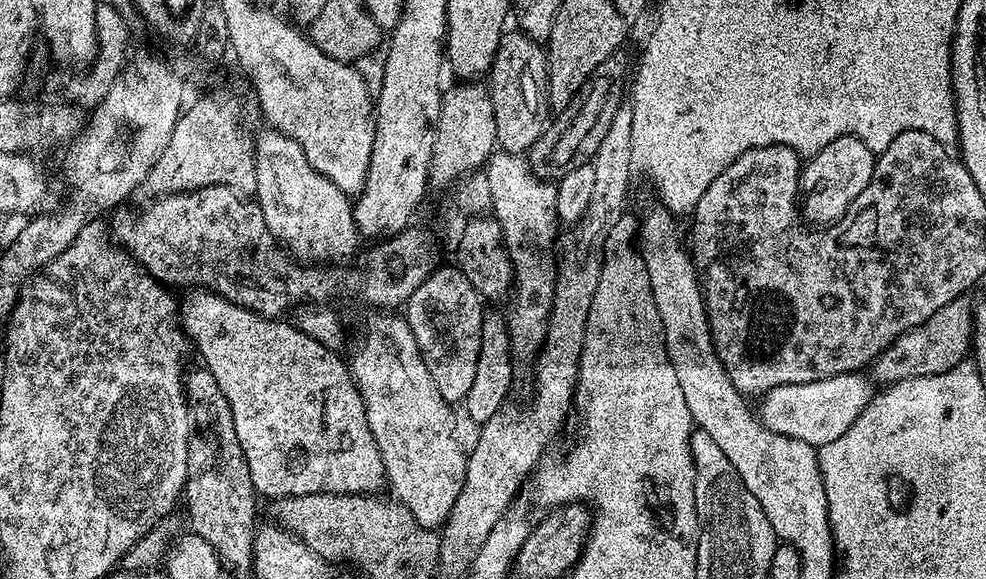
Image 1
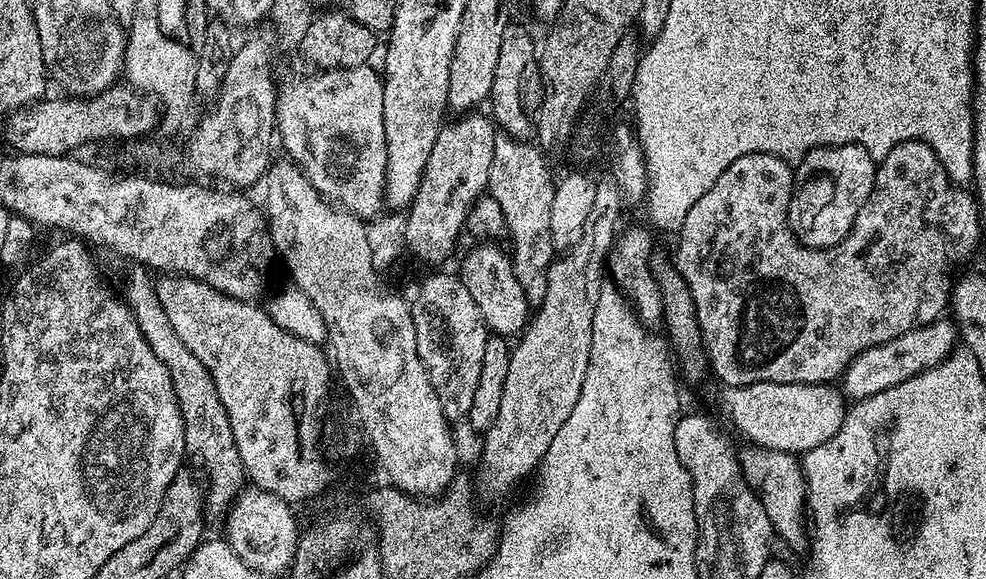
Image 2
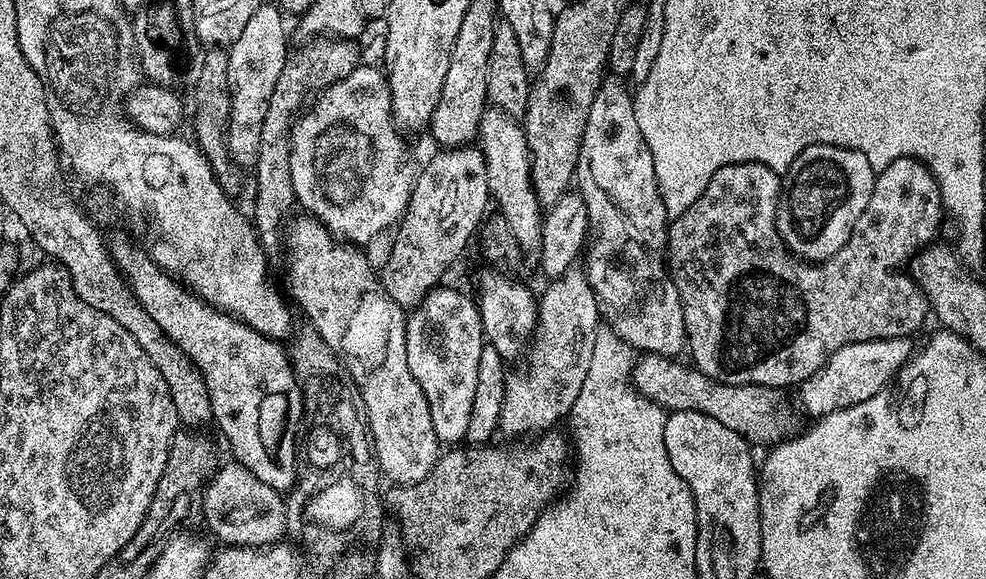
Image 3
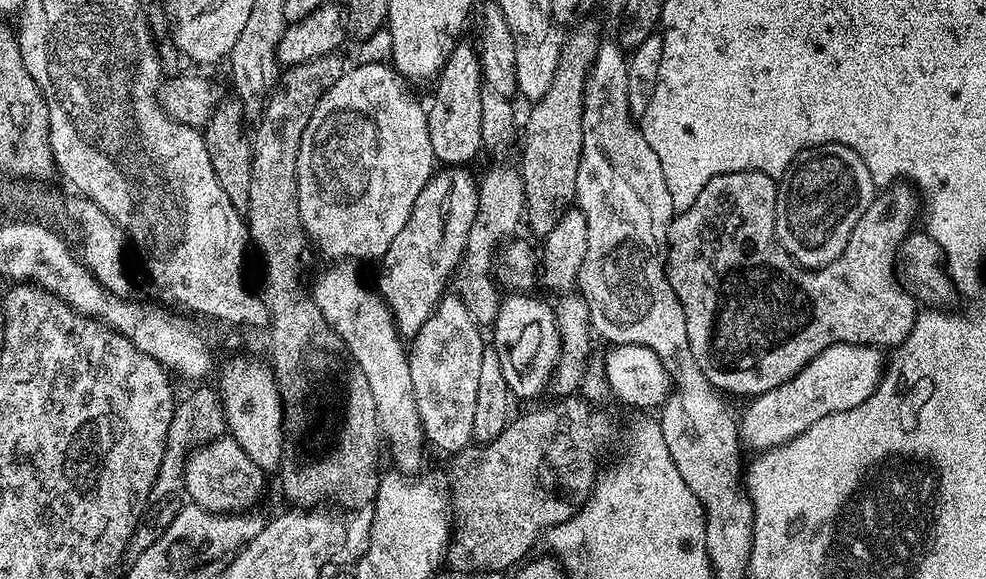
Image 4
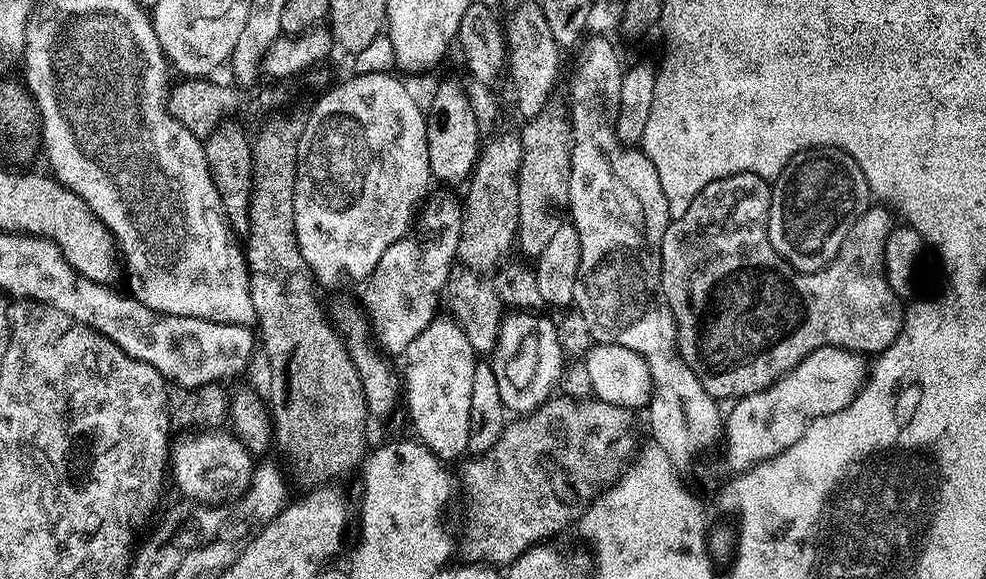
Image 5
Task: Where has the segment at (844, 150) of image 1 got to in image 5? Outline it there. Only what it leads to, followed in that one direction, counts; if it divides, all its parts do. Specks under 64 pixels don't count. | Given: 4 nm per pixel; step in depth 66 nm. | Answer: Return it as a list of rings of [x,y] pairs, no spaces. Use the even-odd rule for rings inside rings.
[[[807,148],[793,156],[772,184],[768,237],[785,262],[805,274],[816,272],[836,257],[850,226],[868,207],[868,183],[850,154],[837,148]]]

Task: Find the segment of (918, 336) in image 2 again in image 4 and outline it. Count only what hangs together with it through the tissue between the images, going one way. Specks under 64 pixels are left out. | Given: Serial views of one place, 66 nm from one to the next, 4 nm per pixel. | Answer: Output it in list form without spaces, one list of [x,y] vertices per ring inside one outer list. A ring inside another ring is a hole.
[[[831,344],[826,346],[812,361],[794,378],[790,378],[782,386],[772,392],[764,392],[761,396],[753,396],[747,401],[744,413],[738,416],[738,433],[741,441],[755,450],[776,448],[779,444],[790,442],[798,434],[808,429],[808,425],[818,422],[818,418],[826,418],[830,414],[838,414],[842,410],[854,410],[866,400],[872,391],[880,385],[880,378],[886,371],[886,356],[881,349],[871,348],[868,344]]]

